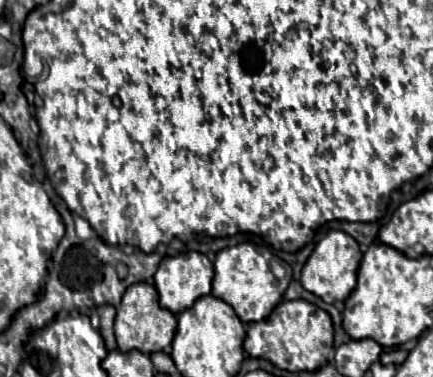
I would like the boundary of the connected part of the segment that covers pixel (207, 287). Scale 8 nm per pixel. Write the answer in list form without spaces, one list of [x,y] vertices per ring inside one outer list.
[[[185,252],[179,256],[167,256],[161,260],[155,272],[155,288],[159,292],[159,304],[173,314],[181,314],[191,308],[193,302],[205,294],[211,294],[213,281],[213,264],[201,252]]]

